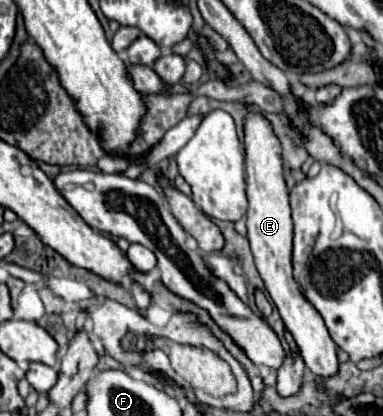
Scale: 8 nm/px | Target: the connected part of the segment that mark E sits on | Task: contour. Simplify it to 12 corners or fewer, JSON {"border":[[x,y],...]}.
{"border":[[246,119],[248,241],[306,367],[338,371],[336,345],[292,275],[280,143]]}

